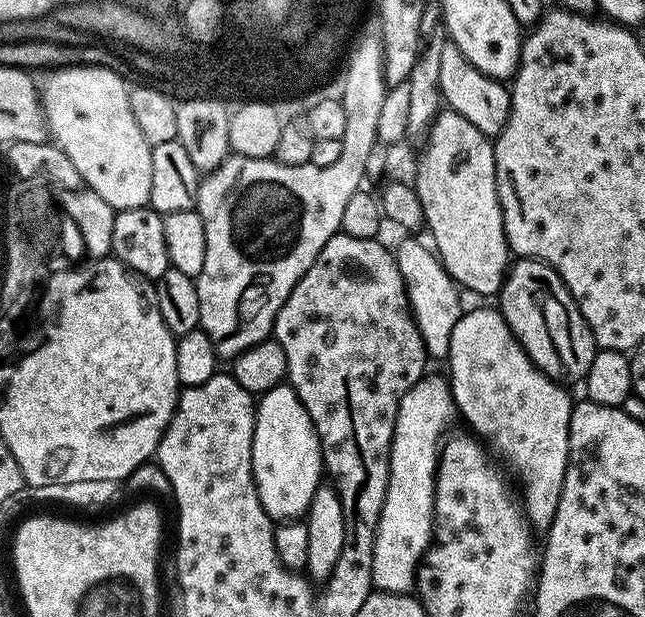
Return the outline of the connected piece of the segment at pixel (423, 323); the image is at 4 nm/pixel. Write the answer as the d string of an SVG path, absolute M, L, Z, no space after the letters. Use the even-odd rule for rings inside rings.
M404 240L394 248L394 255L408 291L408 311L422 334L424 349L433 361L443 361L450 350L450 334L454 334L454 326L458 326L458 318L462 314L462 292L439 256L425 244L420 240Z

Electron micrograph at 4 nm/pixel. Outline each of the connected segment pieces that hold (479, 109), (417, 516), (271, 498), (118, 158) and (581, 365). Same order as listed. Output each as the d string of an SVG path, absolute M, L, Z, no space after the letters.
M445 42L442 46L438 82L443 103L451 111L462 114L466 122L478 126L484 136L494 138L500 133L502 126L506 126L506 118L510 114L509 89L501 81L482 74L482 70L471 64L466 54L462 54L462 50L458 50L458 46L451 42Z
M443 375L440 376L421 376L414 387L406 390L398 406L390 446L390 478L376 527L372 563L373 585L382 592L408 594L415 589L416 569L432 541L436 465L440 462L442 441L453 427L452 419L458 416L451 383Z
M288 382L263 393L255 409L252 470L260 505L273 521L300 520L307 513L310 498L314 498L314 490L320 488L326 472L314 422Z
M96 65L54 67L43 73L44 81L38 84L40 102L44 106L44 121L48 124L48 135L54 144L74 162L83 183L93 188L117 212L134 210L148 204L150 198L150 158L153 145L138 130L134 122L134 110L130 110L129 81L109 68Z
M517 259L509 267L504 285L498 293L498 311L506 318L506 326L518 338L522 350L552 380L583 381L598 351L596 339L582 318L570 290L558 274L541 260Z

